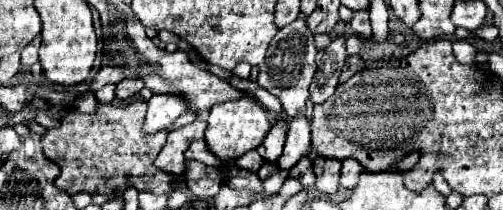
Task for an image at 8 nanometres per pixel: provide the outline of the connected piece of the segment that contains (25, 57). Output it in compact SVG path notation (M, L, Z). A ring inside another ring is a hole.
M35 37L23 51L21 51L21 65L31 67L33 63L37 63L37 49L41 45L41 37Z

